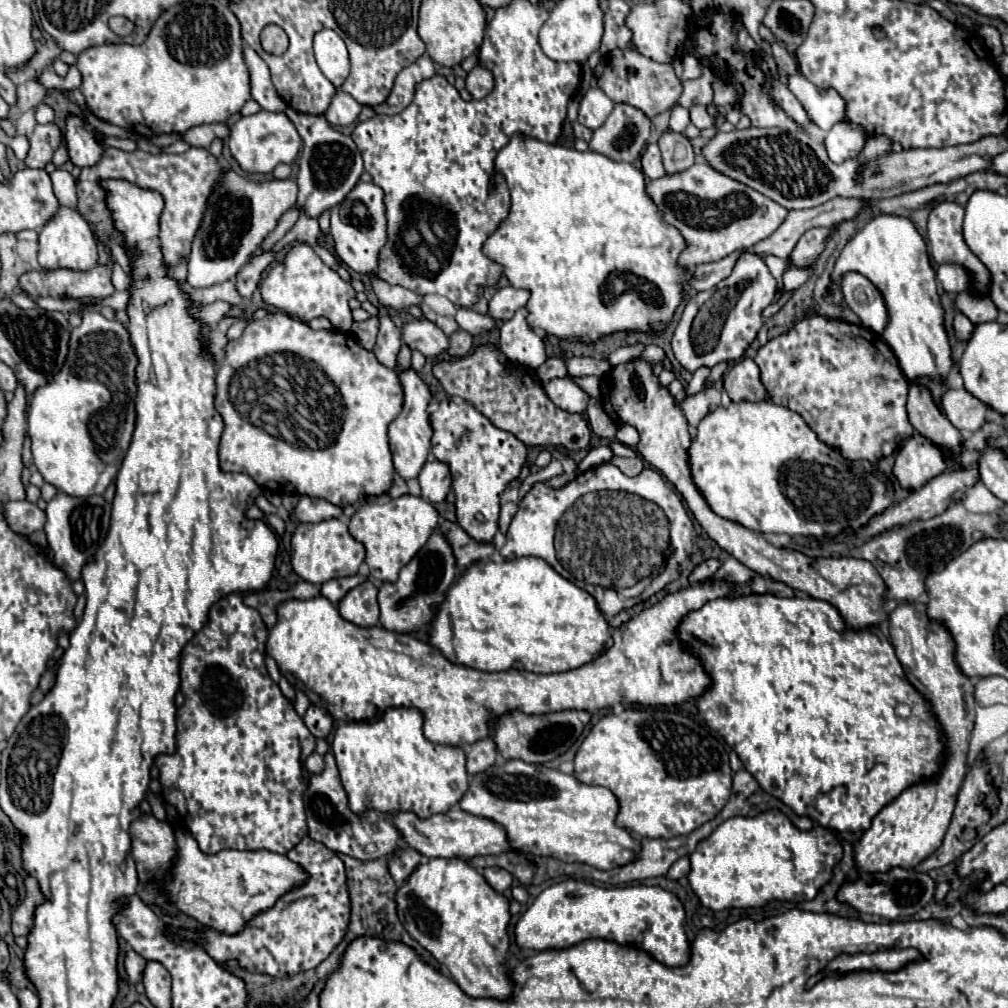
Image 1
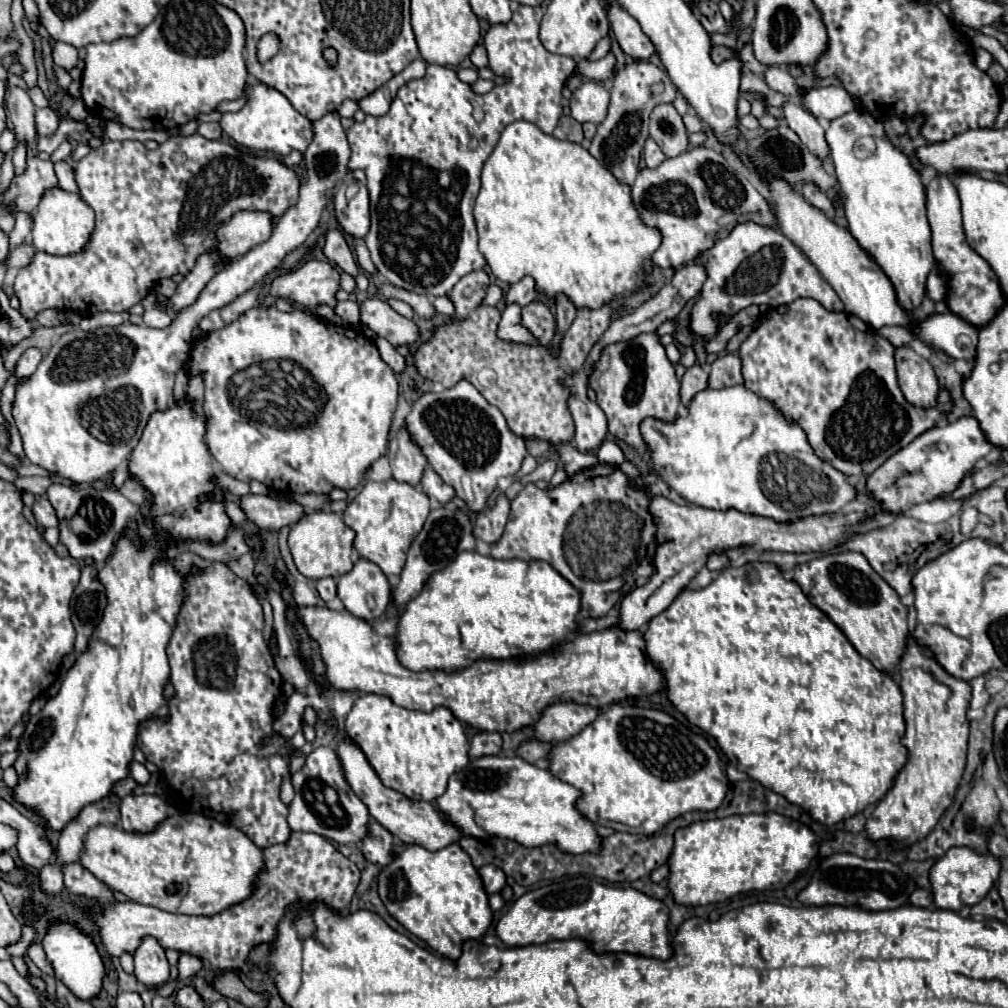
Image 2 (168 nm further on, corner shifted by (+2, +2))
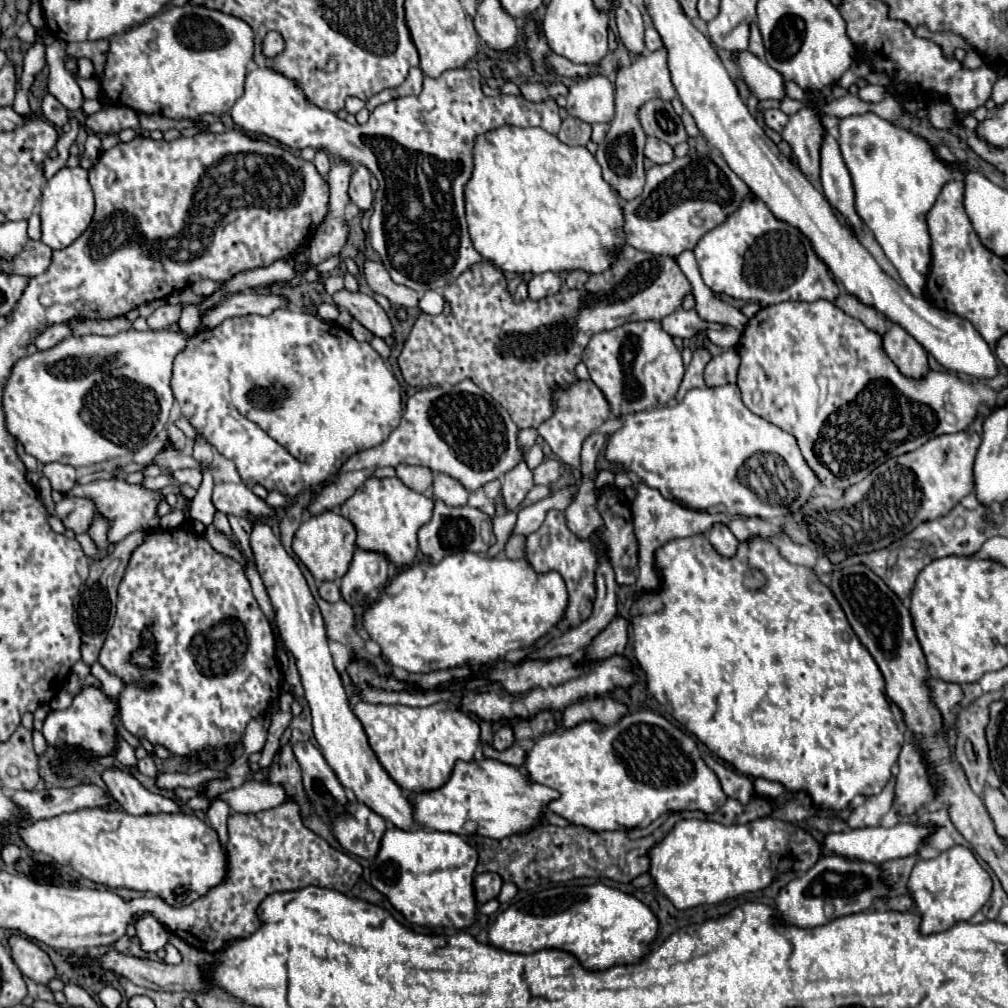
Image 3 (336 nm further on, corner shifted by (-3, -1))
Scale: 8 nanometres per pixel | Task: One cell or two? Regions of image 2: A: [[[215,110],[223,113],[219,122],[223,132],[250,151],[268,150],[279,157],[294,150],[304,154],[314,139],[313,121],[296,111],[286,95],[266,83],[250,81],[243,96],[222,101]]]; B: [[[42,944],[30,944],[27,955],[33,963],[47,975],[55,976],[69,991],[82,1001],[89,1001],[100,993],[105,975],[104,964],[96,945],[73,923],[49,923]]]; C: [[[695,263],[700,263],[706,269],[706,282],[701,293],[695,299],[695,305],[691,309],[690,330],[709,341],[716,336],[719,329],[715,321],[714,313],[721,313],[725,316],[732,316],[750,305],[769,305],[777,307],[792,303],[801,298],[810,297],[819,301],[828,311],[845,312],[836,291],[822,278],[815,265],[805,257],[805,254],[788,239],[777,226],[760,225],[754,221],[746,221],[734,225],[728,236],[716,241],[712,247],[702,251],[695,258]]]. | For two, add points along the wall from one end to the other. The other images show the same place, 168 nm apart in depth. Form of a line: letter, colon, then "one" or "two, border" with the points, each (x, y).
A: two, border (243, 96), (245, 97), (245, 102), (238, 110), (223, 113)
B: two, border (41, 944), (47, 960), (55, 975)
C: one

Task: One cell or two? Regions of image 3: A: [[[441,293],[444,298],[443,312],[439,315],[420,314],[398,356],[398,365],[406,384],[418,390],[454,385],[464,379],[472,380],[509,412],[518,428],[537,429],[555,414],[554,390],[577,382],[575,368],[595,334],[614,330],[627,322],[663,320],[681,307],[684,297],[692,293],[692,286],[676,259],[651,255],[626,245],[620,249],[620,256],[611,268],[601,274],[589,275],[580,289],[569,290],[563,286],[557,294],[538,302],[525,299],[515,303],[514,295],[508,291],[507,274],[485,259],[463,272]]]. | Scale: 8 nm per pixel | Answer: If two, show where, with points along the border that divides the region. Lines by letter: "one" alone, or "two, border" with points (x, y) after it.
A: one

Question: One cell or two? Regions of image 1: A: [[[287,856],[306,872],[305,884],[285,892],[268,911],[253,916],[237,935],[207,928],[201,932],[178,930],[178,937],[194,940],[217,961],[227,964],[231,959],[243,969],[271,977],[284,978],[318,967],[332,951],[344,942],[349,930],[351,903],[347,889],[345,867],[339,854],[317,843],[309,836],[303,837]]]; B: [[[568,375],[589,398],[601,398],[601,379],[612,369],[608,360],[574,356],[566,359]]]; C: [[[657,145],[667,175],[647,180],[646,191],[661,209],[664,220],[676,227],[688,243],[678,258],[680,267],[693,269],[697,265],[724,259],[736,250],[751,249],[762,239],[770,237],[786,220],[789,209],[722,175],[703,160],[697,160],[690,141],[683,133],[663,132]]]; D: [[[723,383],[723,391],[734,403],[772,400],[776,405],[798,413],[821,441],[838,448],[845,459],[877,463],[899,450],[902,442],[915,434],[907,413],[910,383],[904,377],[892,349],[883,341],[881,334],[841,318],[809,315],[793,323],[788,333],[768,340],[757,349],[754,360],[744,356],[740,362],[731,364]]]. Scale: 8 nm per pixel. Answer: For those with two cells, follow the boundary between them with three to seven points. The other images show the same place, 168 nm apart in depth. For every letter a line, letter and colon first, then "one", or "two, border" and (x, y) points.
A: one
B: two, border (574, 379), (577, 376), (588, 375), (595, 375), (600, 379)
C: two, border (697, 160), (676, 174), (667, 174)
D: two, border (754, 360), (759, 368), (761, 380), (771, 399)

